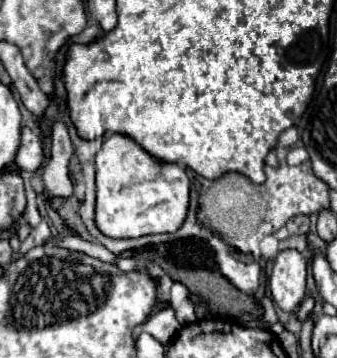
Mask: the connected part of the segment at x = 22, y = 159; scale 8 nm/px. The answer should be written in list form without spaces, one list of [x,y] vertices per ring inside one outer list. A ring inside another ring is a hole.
[[[24,127],[22,129],[22,145],[16,155],[16,165],[22,171],[36,171],[42,165],[42,159],[44,159],[44,153],[42,153],[40,137]]]

